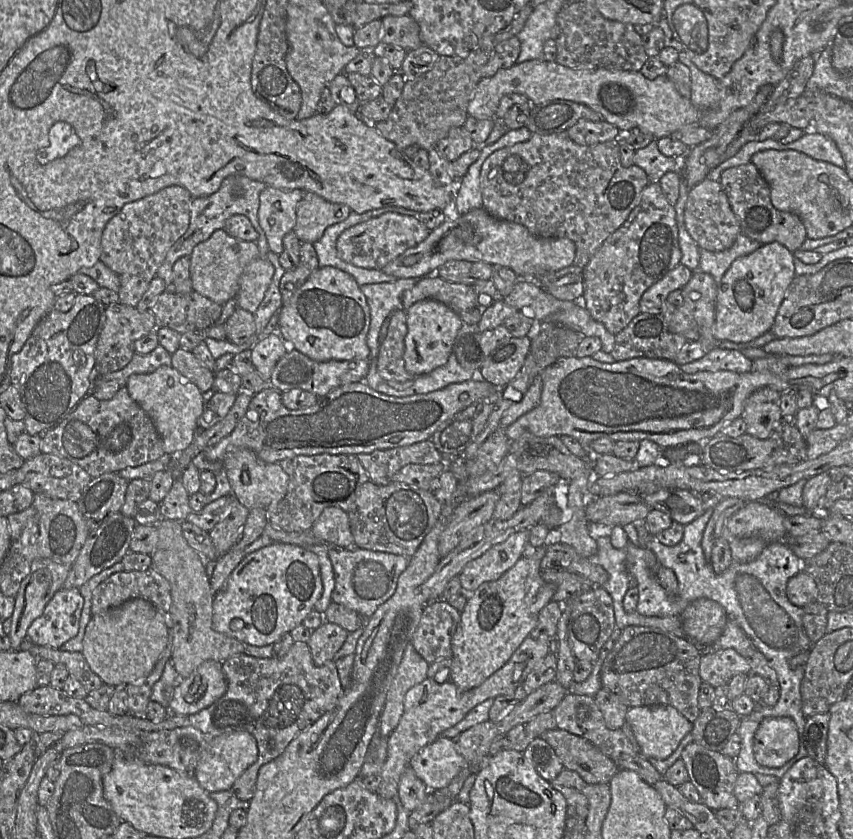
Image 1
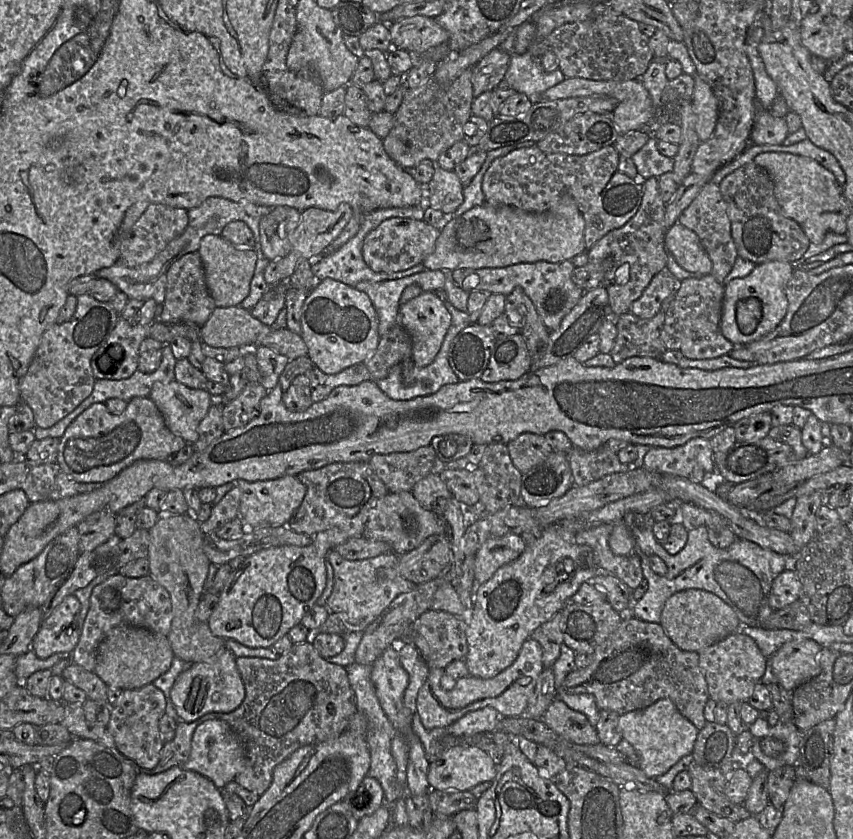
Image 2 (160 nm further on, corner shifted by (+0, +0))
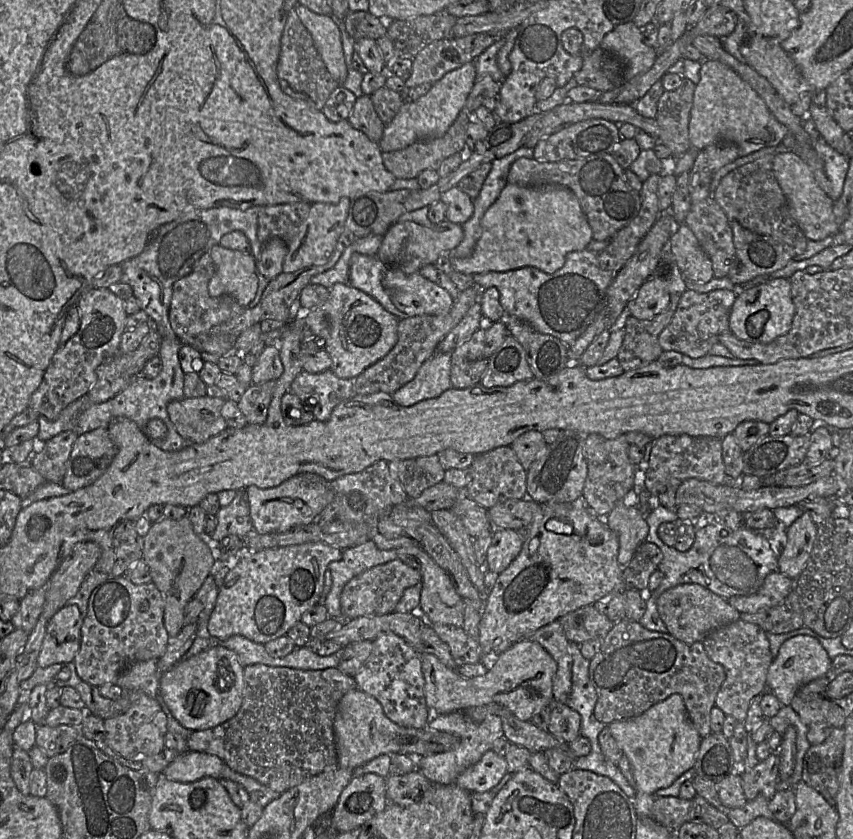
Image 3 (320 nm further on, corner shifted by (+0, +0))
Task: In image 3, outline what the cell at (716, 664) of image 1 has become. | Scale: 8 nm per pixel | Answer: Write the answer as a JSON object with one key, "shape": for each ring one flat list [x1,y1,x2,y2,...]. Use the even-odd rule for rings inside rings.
{"shape":[[739,619,712,631,701,643,707,656,725,670,726,677,716,695,715,707,743,723,753,698,762,695,767,687,766,676,773,657,766,632]]}

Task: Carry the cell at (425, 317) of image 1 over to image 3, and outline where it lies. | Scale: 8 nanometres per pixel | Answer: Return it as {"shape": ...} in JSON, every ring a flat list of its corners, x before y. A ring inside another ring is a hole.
{"shape":[[388,267,382,285,394,306,407,317,441,315,447,313,453,304,453,298,446,289,419,272,407,274]]}

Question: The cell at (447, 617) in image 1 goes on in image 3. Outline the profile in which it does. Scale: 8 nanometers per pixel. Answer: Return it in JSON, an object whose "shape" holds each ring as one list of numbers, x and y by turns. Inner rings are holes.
{"shape":[[430,625,438,637,449,646,450,653,458,667,482,661,483,653,478,640,469,636,462,627]]}

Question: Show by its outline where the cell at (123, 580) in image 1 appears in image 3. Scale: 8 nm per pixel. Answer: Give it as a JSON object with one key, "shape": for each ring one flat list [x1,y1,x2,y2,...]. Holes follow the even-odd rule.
{"shape":[[125,576,107,578,88,600,80,648,73,660,78,676,97,687,116,684,120,673,132,663,161,657,170,640,163,615,164,599,152,581,134,584]]}

